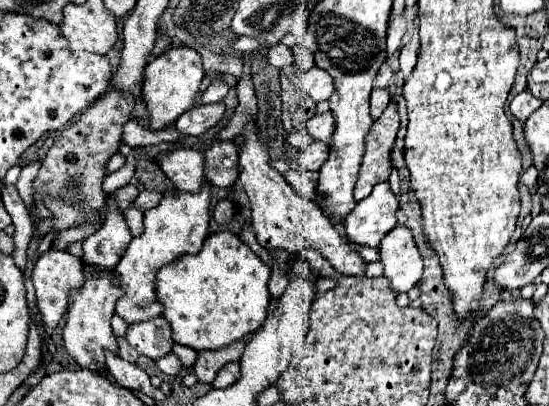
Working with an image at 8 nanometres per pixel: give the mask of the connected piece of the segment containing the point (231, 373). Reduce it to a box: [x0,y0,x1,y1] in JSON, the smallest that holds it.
[213,362,241,388]

